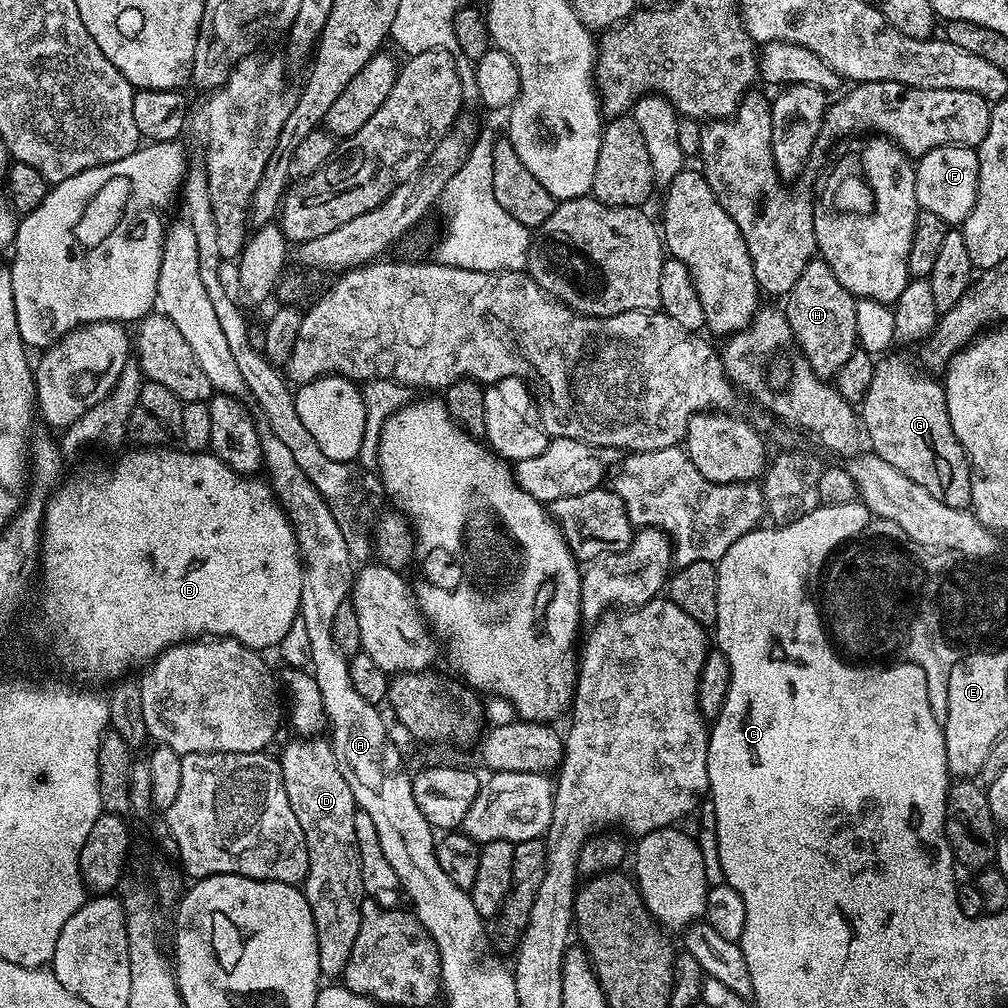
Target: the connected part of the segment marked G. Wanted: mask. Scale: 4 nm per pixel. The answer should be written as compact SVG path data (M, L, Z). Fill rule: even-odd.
M881 355L875 361L876 373L871 378L870 388L862 403L862 428L866 433L867 443L868 440L872 443L871 451L875 455L890 462L894 470L910 478L910 482L922 486L922 490L938 498L938 502L946 502L946 506L955 508L968 508L972 502L970 468L966 454L954 434L954 426L950 426L943 383L939 379L931 380L927 371L921 370L915 363L912 365L906 357L892 355Z

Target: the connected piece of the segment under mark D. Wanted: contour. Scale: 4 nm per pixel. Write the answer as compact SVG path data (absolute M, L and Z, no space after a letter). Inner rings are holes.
M296 738L278 756L280 773L290 800L290 810L298 818L308 847L308 873L302 885L304 897L314 918L318 938L320 974L324 978L340 978L348 967L348 959L356 940L362 935L360 907L366 901L358 834L354 830L356 813L354 794L346 786L346 778L338 770L331 743L324 738Z

